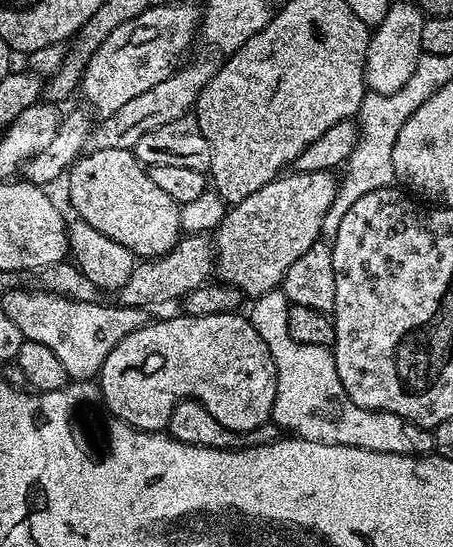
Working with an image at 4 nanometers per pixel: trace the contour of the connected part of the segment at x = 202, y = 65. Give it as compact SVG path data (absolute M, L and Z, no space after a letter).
M198 60L186 67L179 67L171 74L168 80L161 81L153 88L148 88L143 95L128 100L127 104L114 114L103 117L98 126L95 125L90 132L87 142L90 150L100 148L120 148L131 150L141 136L151 130L166 124L171 120L178 120L180 116L189 113L198 101L199 94L207 86L217 70L217 63L210 60Z

